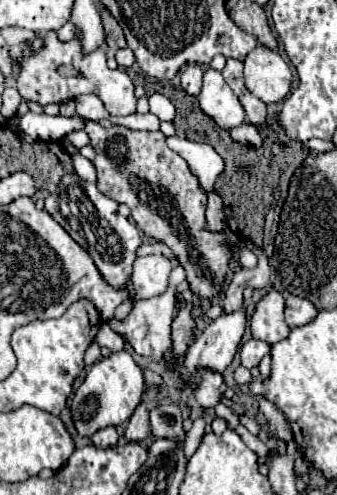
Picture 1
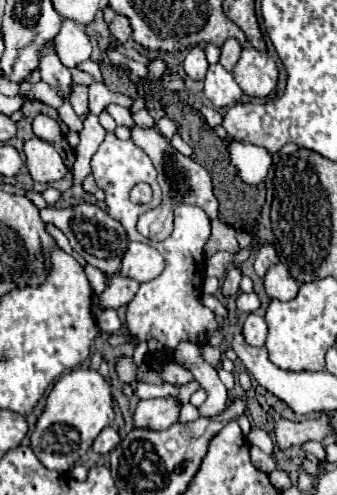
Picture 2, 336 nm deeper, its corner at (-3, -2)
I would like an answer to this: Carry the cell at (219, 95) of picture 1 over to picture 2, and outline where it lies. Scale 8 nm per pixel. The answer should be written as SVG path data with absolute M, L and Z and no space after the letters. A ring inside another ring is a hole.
M212 64L204 78L204 94L214 104L214 108L226 108L242 98L242 90L234 76L226 72L220 64Z

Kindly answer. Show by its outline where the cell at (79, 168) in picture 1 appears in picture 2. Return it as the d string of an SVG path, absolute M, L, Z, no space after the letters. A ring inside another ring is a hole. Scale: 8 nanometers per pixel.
M74 84L72 92L70 92L70 104L72 104L74 112L84 120L86 112L88 112L88 86Z

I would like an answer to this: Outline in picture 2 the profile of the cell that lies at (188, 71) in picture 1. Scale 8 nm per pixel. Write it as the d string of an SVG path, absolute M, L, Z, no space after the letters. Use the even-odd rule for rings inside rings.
M194 46L188 56L184 58L184 70L190 78L194 80L204 80L204 74L206 74L206 68L208 68L208 62L206 62L206 56L204 56L204 50L200 46Z

